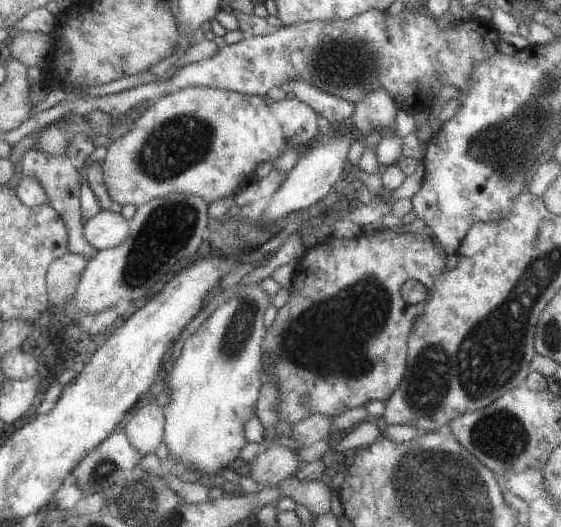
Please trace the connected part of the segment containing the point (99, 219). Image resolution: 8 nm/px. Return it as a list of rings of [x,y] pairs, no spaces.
[[[99,211],[91,219],[83,221],[83,239],[99,253],[117,247],[127,239],[129,225],[121,215]]]

